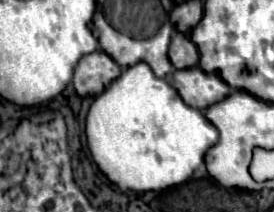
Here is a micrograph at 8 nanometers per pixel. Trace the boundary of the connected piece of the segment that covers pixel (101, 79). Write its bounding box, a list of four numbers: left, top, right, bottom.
[74,51,122,97]

